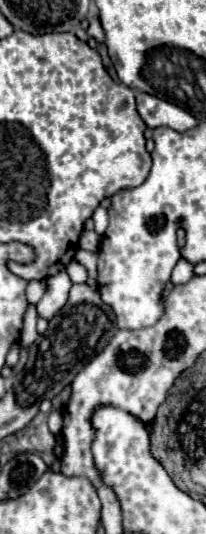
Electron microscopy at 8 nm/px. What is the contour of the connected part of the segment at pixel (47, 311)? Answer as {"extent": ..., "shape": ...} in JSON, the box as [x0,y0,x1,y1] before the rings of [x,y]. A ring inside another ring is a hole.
{"extent":[36,271,72,319],"shape":[[[58,271],[56,275],[48,277],[46,283],[48,283],[48,289],[46,289],[44,297],[38,301],[36,309],[38,309],[40,317],[52,319],[66,305],[72,281],[70,281],[70,277],[68,277],[66,271]]]}

